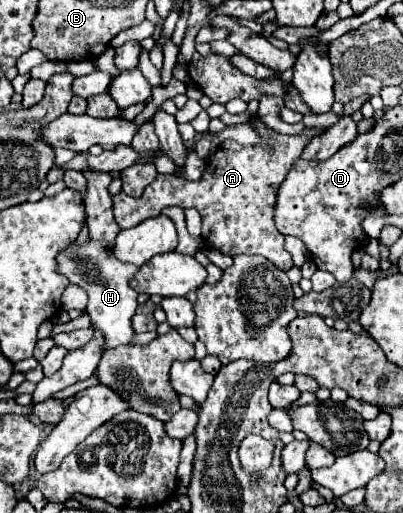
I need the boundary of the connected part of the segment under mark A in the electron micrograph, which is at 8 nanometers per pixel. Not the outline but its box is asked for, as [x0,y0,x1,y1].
[112,119,324,271]

